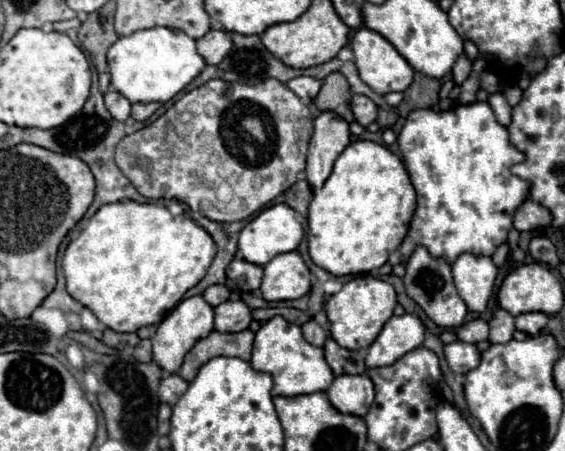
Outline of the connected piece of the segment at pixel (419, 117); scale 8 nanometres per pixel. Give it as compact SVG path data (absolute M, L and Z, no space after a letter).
M474 102L446 112L414 110L398 134L398 146L418 194L414 220L398 248L402 264L416 246L424 246L448 264L462 252L492 256L506 242L518 204L530 196L530 182L510 172L524 154L512 146L508 130L496 122L492 108Z

